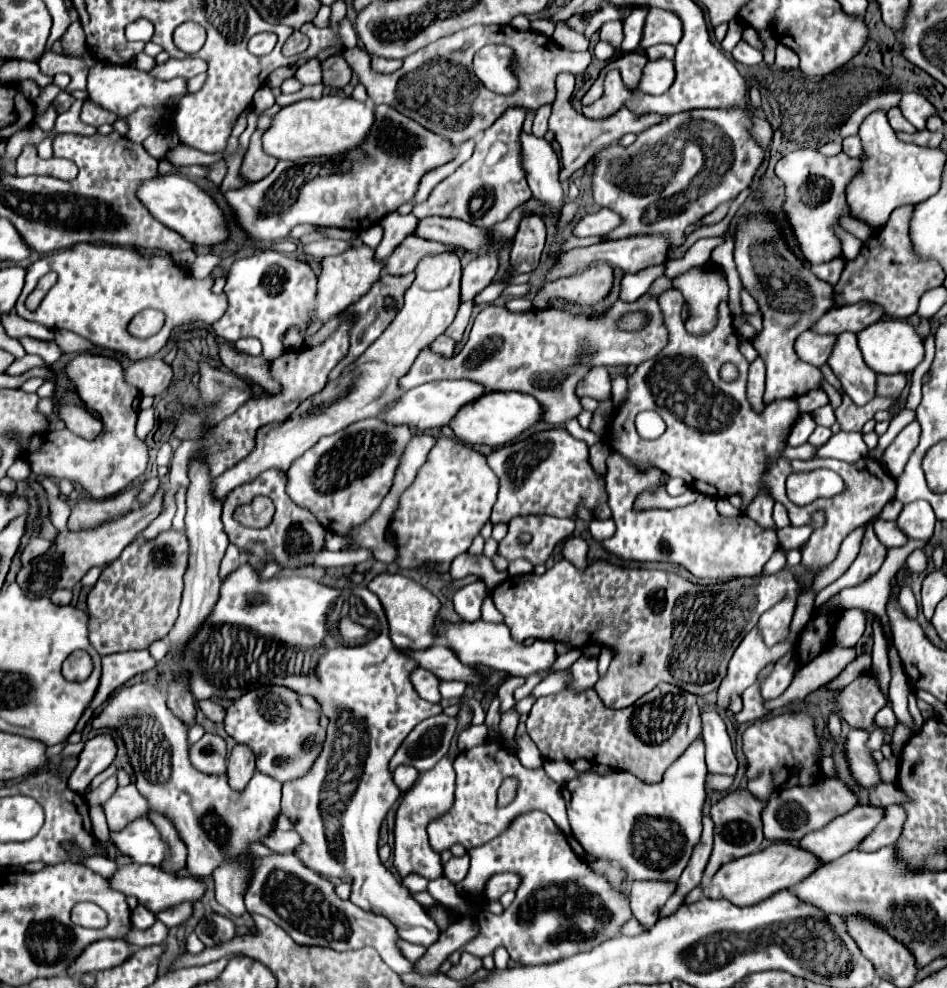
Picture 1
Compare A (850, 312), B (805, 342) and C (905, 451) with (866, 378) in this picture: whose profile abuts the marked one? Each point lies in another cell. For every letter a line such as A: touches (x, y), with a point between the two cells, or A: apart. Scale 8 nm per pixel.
A: touches (846, 331)
B: touches (831, 349)
C: apart

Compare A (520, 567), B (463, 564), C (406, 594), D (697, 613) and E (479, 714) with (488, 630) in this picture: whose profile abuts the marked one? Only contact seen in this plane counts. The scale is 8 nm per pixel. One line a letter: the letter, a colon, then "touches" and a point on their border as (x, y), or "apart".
A: apart
B: apart
C: touches (435, 629)
D: touches (510, 634)
E: apart

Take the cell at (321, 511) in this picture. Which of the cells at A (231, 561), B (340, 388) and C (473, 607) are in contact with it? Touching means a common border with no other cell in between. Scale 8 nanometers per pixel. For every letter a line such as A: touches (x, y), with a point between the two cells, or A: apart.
A: apart
B: touches (327, 435)
C: apart

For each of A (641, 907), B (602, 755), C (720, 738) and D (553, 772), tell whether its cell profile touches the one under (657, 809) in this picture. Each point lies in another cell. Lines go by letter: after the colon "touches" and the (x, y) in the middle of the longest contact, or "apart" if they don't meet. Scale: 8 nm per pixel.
A: touches (654, 879)
B: touches (665, 769)
C: touches (705, 754)
D: touches (571, 779)

